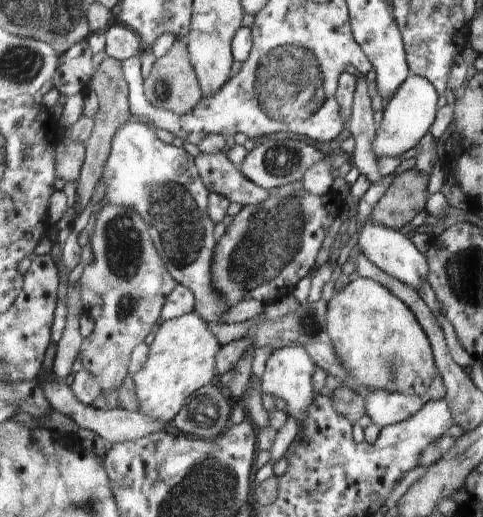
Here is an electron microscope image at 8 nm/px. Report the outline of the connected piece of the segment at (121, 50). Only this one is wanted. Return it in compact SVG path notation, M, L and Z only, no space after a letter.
M116 24L107 33L107 54L122 61L132 59L142 54L145 48L140 39L141 37L129 26Z

